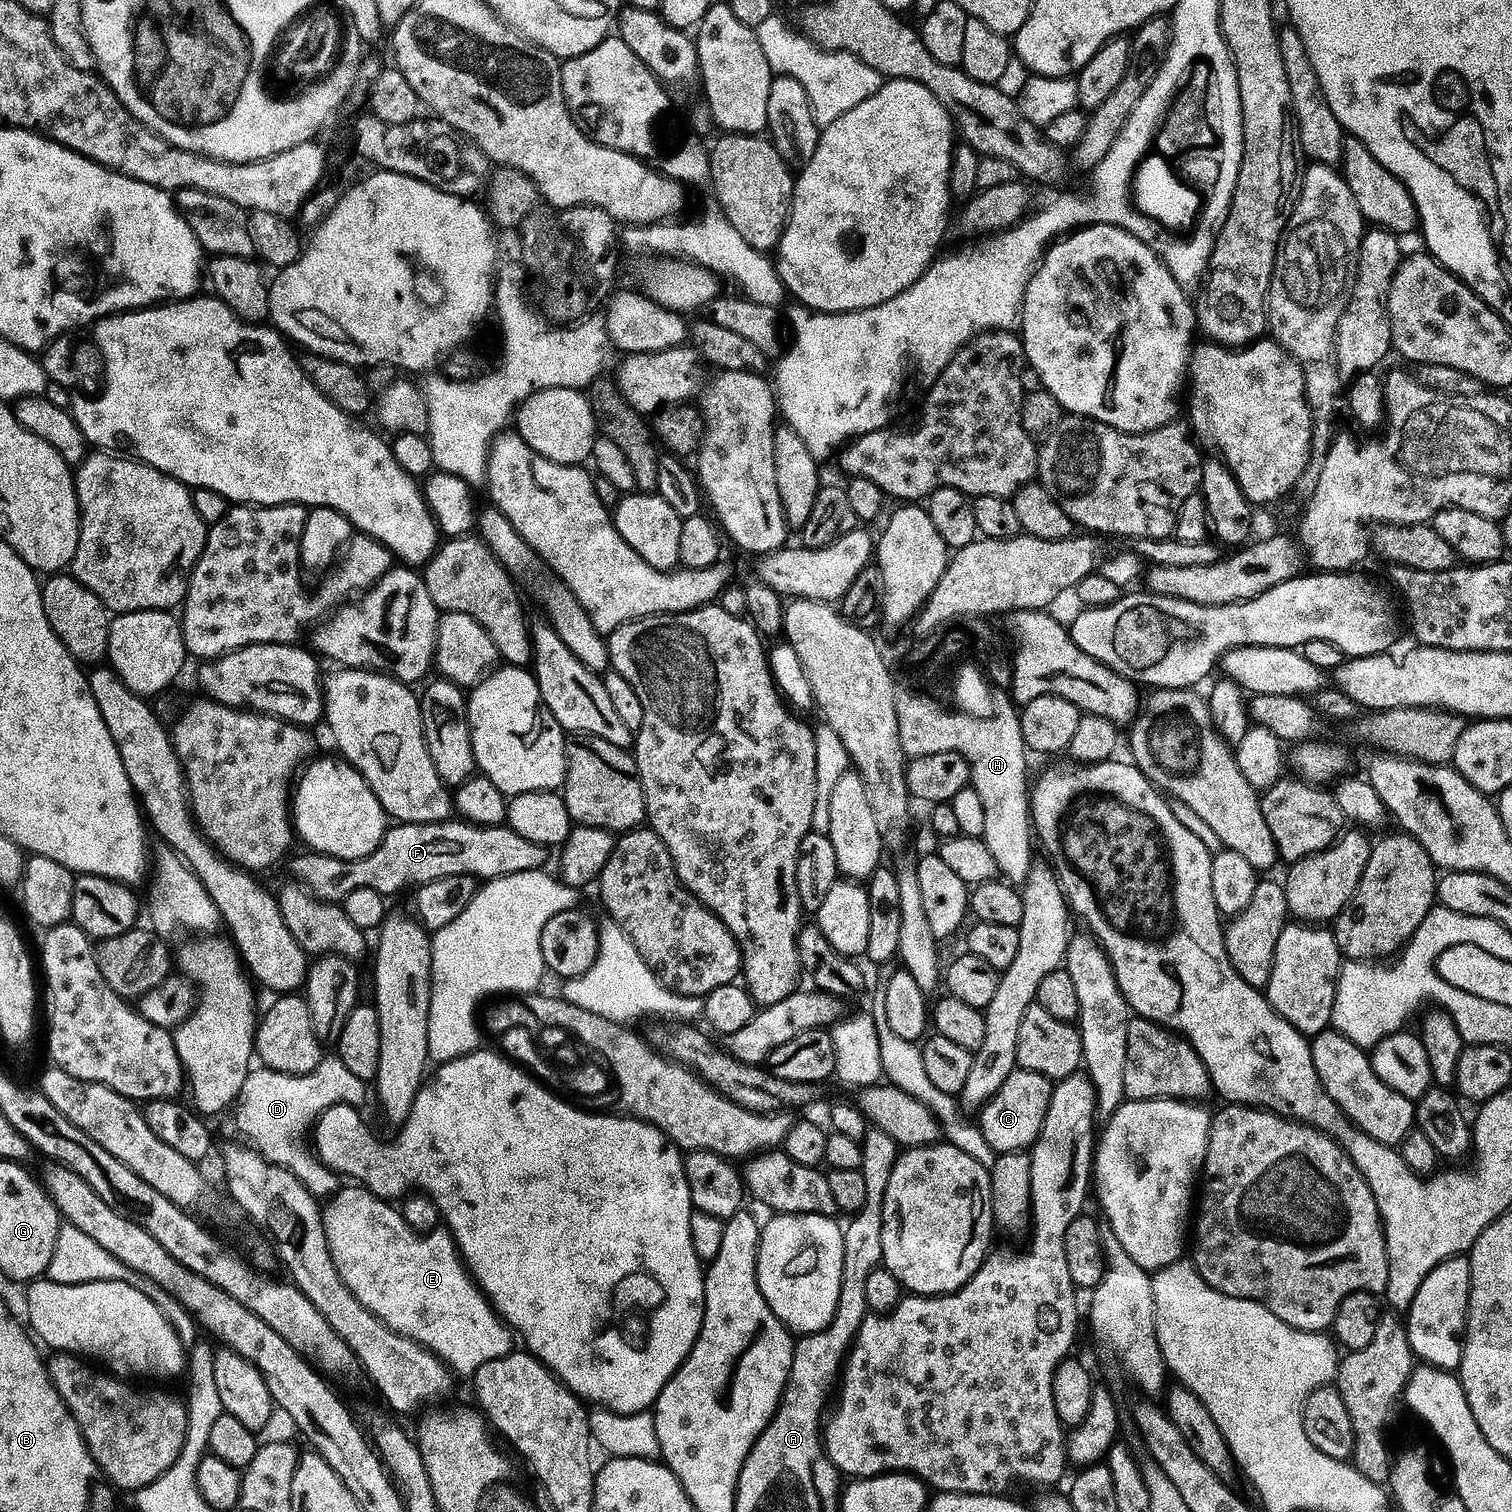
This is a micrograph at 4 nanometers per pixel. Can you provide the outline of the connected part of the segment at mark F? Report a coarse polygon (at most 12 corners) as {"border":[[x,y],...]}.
{"border":[[399,823],[358,861],[292,864],[317,901],[533,871],[505,825]]}

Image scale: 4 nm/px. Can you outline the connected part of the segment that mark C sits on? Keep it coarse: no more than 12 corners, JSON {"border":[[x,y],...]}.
{"border":[[1018,1068],[981,1109],[997,1155],[1041,1134],[1053,1081]]}

